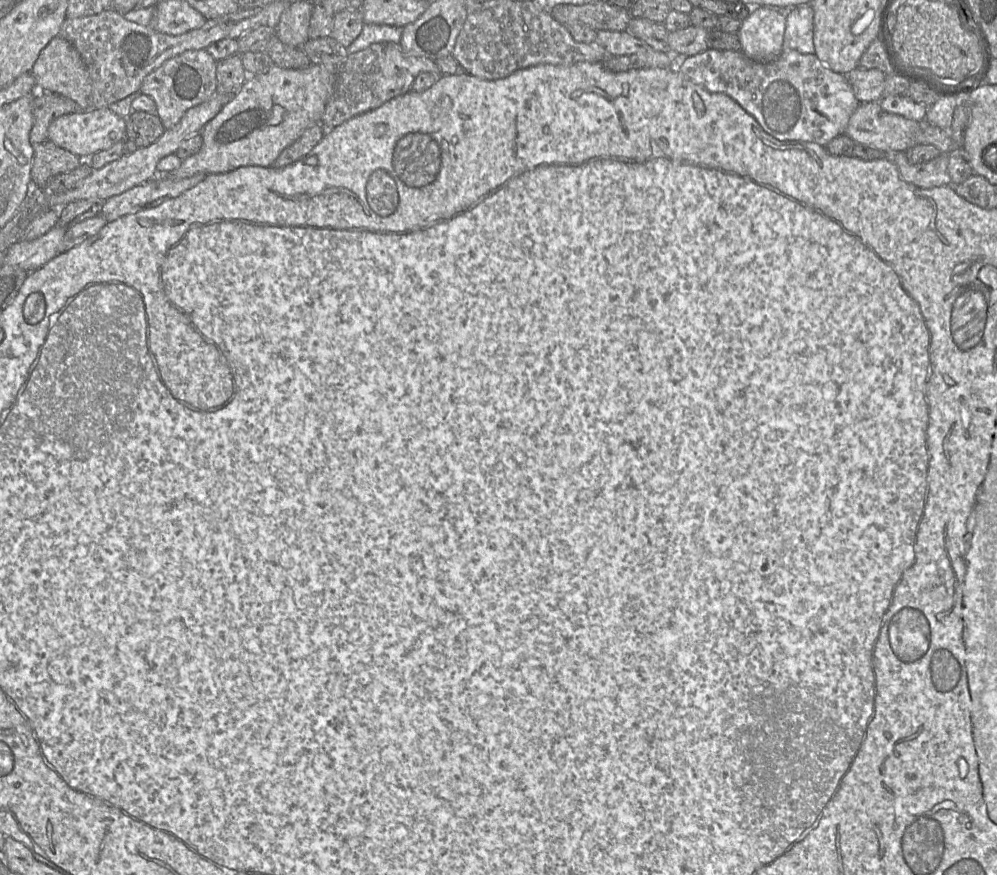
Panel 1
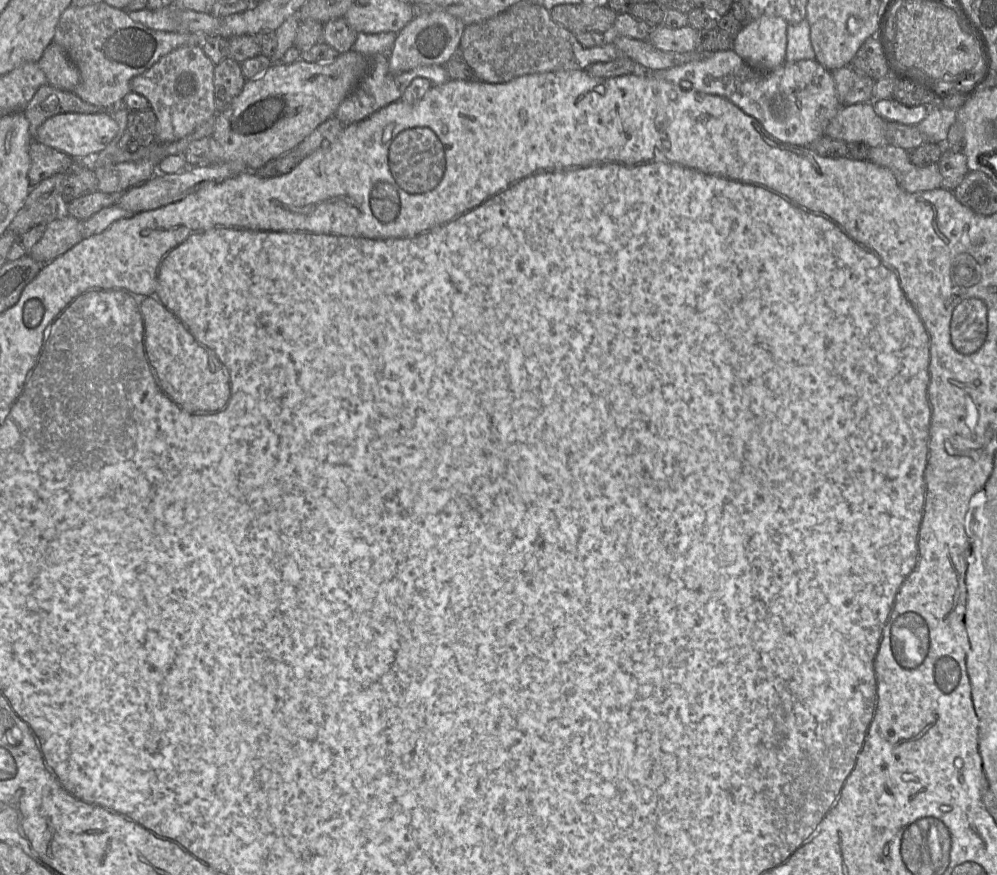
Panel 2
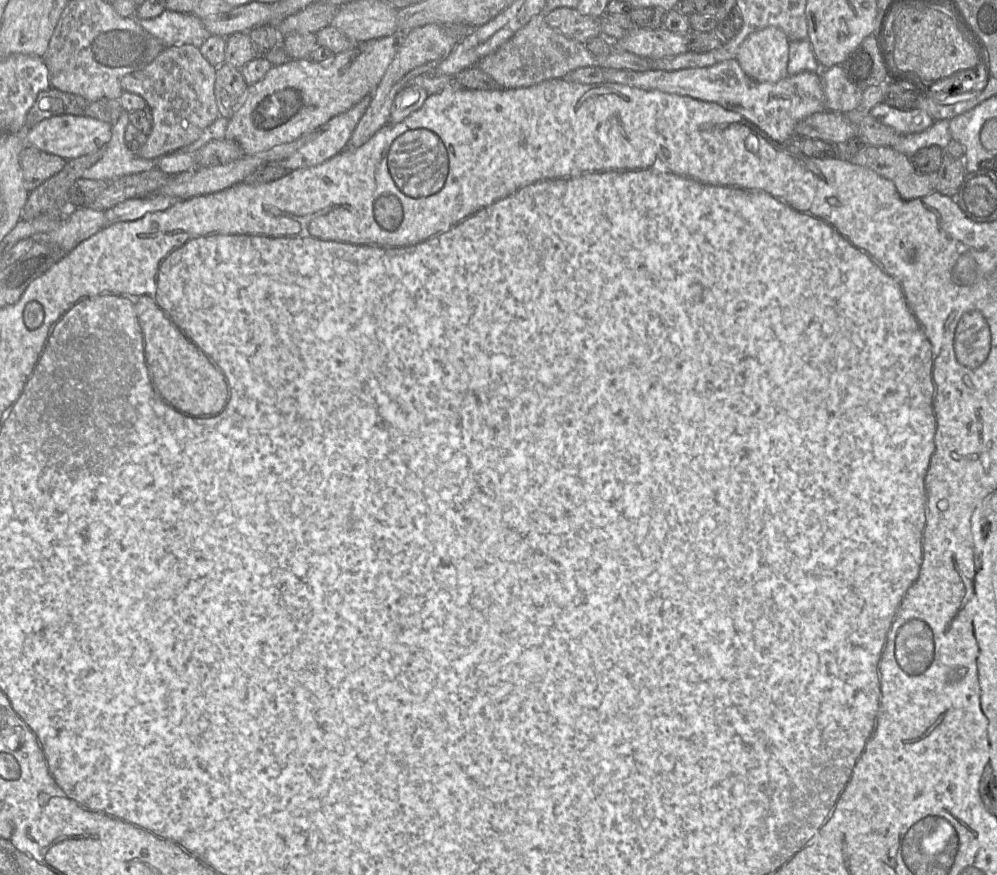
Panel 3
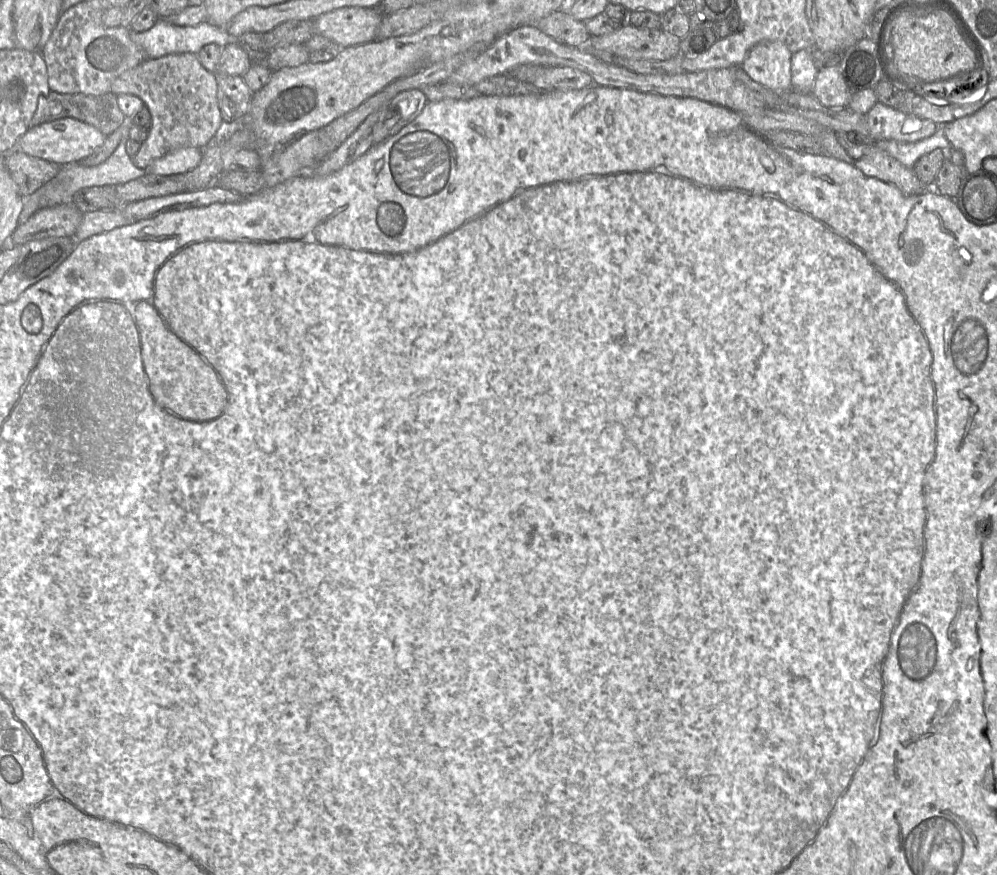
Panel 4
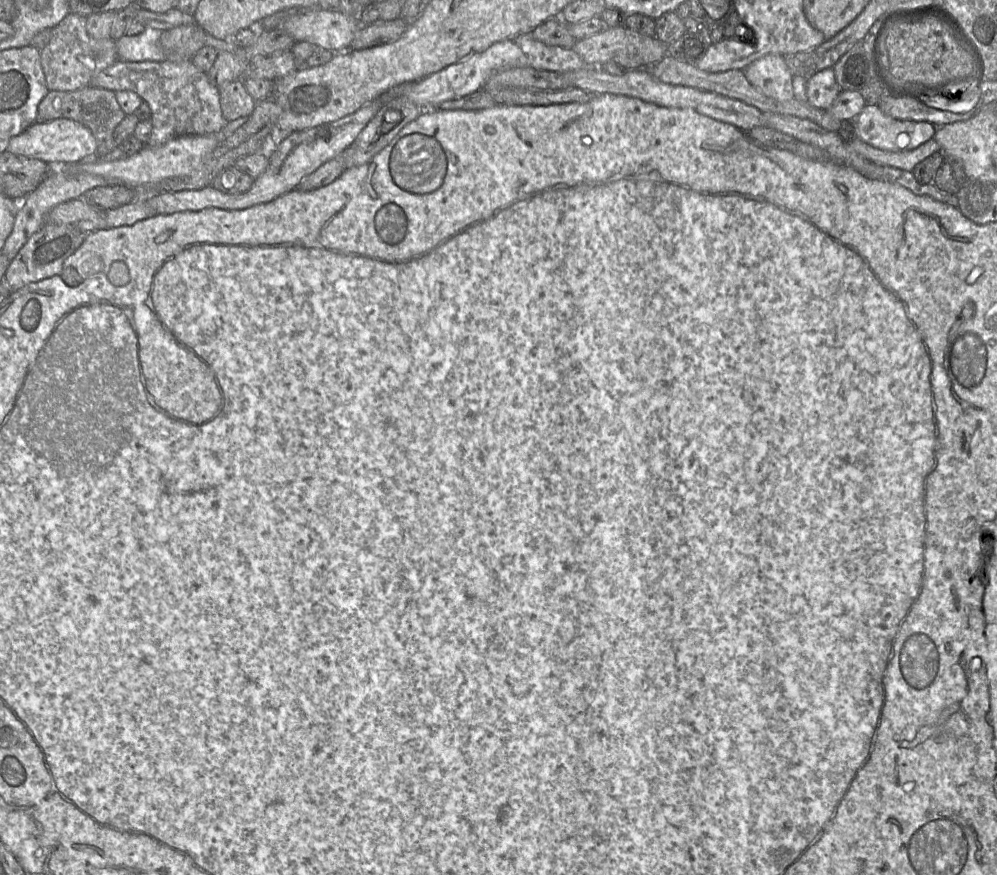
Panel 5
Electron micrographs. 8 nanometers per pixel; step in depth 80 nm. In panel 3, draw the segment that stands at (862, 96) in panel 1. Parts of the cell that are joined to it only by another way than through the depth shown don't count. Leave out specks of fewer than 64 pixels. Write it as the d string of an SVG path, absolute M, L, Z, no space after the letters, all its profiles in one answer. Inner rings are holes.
M840 65L820 73L826 111L845 113L860 108L863 90L853 84Z

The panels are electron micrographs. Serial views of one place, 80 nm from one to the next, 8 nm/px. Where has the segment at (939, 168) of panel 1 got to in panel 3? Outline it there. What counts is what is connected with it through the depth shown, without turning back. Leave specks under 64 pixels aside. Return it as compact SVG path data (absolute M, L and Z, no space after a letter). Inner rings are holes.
M867 145L854 155L839 157L892 181L903 200L921 198L937 190L937 173L918 172L908 156L892 147Z

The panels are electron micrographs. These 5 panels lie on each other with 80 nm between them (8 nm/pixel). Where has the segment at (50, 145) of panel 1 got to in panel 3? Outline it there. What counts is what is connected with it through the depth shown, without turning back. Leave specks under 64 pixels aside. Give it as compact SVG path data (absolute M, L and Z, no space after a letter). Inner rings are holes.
M26 145L19 156L19 162L23 172L24 187L28 192L32 192L61 171L67 161L32 145Z

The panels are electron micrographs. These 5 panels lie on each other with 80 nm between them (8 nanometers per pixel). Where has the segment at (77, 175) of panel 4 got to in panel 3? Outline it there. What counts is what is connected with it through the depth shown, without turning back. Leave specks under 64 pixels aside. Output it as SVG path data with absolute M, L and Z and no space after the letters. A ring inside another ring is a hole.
M123 109L117 122L112 125L112 136L105 144L103 156L86 169L81 178L111 182L157 167L161 157L144 159L127 149L124 134L128 124L129 112Z

